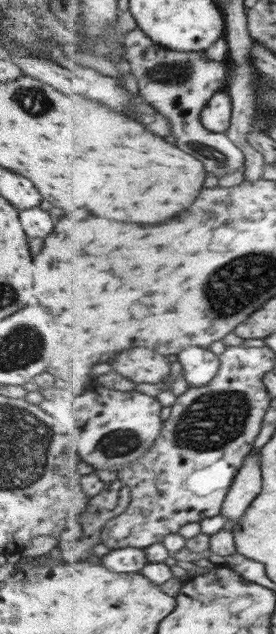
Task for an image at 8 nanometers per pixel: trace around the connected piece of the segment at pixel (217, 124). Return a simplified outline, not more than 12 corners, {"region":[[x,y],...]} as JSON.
{"region":[[220,91],[202,114],[204,125],[228,133],[234,100]]}

